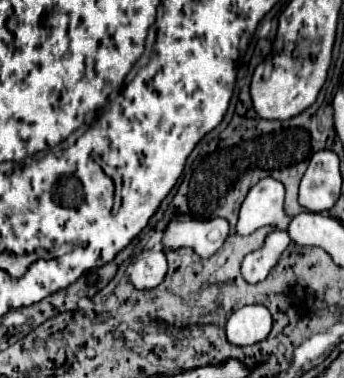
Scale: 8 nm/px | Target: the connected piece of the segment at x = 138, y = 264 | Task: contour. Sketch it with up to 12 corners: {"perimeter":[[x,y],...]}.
{"perimeter":[[161,232],[137,258],[129,280],[139,290],[156,288],[168,265]]}

